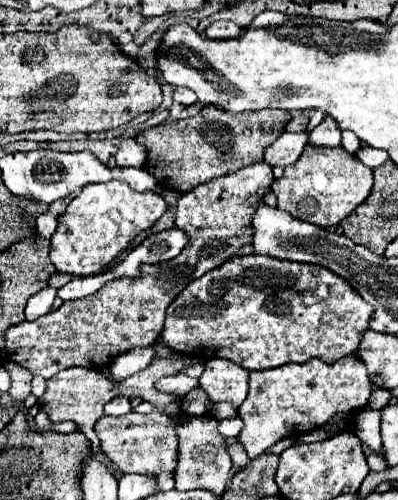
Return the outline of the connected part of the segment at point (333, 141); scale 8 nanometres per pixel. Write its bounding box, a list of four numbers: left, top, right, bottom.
[308,116,341,148]

